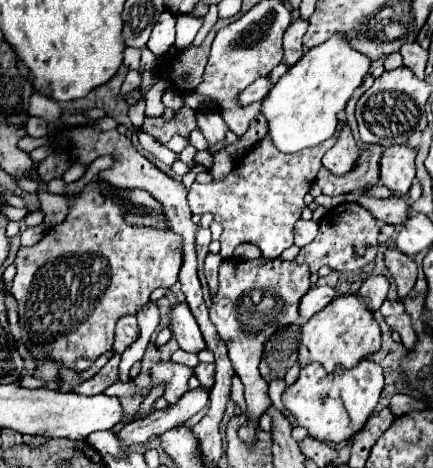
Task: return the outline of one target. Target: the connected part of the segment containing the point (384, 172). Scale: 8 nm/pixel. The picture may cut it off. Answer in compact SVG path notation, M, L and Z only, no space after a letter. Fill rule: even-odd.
M402 144L386 148L380 160L380 182L398 194L406 194L412 186L416 172L414 158L416 158L416 148L412 146Z

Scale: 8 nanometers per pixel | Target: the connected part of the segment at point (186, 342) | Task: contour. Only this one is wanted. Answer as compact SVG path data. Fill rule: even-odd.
M186 304L172 306L168 316L170 316L172 334L184 352L198 354L200 350L206 348L202 332L200 332L200 328L198 328L198 324L196 324L196 320L194 320L194 316Z

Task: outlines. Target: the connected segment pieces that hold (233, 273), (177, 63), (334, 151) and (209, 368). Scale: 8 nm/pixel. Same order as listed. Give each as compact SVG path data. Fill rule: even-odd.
M274 258L264 262L256 260L224 260L220 266L220 288L212 298L210 320L218 328L222 342L228 346L228 358L234 364L236 374L244 384L244 396L248 406L248 424L240 428L240 438L248 444L254 442L254 430L258 418L268 410L268 384L258 372L258 364L264 352L264 344L274 332L284 326L298 324L298 306L302 296L310 290L310 272L306 264L296 264ZM252 290L264 290L264 296L248 296Z
M234 18L218 20L200 46L186 46L182 50L174 52L170 58L164 58L160 64L154 66L156 76L166 76L170 80L170 86L176 92L180 92L182 96L196 90L196 86L202 80L202 72L204 72L204 66L206 66L206 60L210 54L210 44L212 44L216 32L222 26L228 26L232 20Z
M344 124L344 128L338 132L336 144L324 154L322 164L324 164L324 168L328 168L334 174L344 174L356 164L358 152L360 152L360 148L356 146L350 128Z
M198 364L196 366L196 378L200 380L202 388L212 388L214 384L214 364Z

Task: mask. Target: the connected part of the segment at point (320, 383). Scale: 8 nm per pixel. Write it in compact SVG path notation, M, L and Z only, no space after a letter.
M360 360L358 366L350 368L350 370L336 370L334 374L326 374L324 368L320 364L308 364L306 368L302 368L298 380L284 392L282 402L284 406L290 410L290 414L296 418L296 422L300 426L304 426L308 430L308 434L316 440L332 440L332 442L340 442L340 440L350 440L366 422L366 418L374 412L372 406L368 410L368 406L362 402L358 402L358 410L356 412L348 412L342 400L342 386L376 386L376 404L380 398L380 392L384 388L384 374L382 368L372 362L372 360Z

